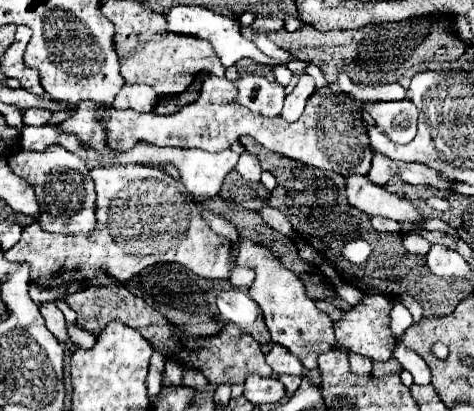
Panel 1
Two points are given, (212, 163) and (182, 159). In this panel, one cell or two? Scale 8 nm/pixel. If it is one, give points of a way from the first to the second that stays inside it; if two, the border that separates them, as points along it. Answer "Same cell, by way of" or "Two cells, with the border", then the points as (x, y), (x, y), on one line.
Same cell, by way of (197, 162)

